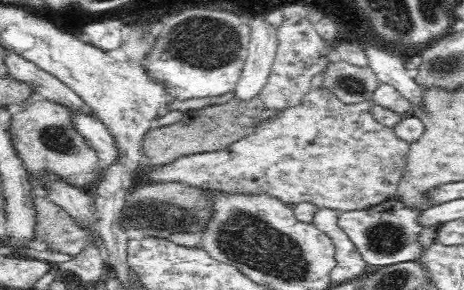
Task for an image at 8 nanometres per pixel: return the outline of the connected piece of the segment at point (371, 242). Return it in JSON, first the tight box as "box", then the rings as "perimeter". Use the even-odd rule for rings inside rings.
{"box":[338,198,423,266],"perimeter":[[[392,198],[388,202],[372,205],[367,209],[341,211],[338,217],[340,228],[346,232],[367,264],[388,266],[421,258],[419,235],[423,228],[419,222],[419,209],[410,208],[402,201]]]}

